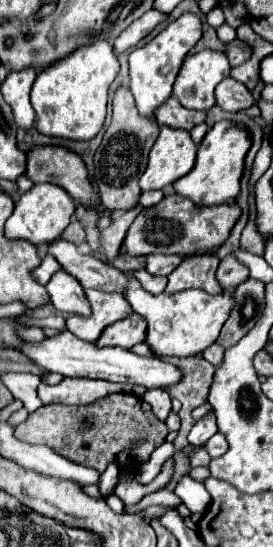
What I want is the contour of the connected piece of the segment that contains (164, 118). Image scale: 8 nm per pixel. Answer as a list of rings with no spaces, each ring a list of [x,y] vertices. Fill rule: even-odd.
[[[171,96],[155,112],[155,118],[157,118],[159,124],[171,126],[171,128],[181,128],[181,130],[191,130],[195,124],[205,122],[205,116],[207,116],[205,112],[197,112],[197,110],[185,108],[175,96]]]

